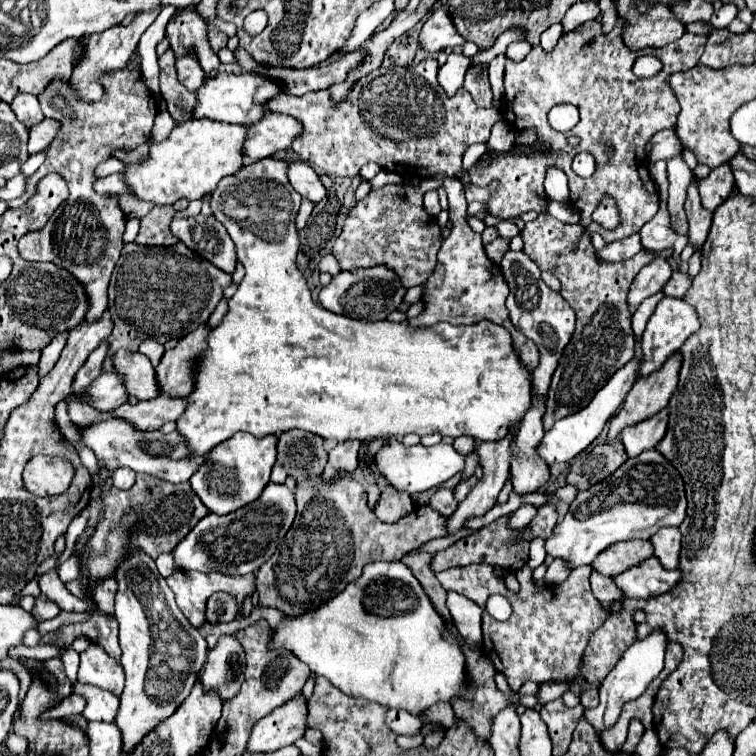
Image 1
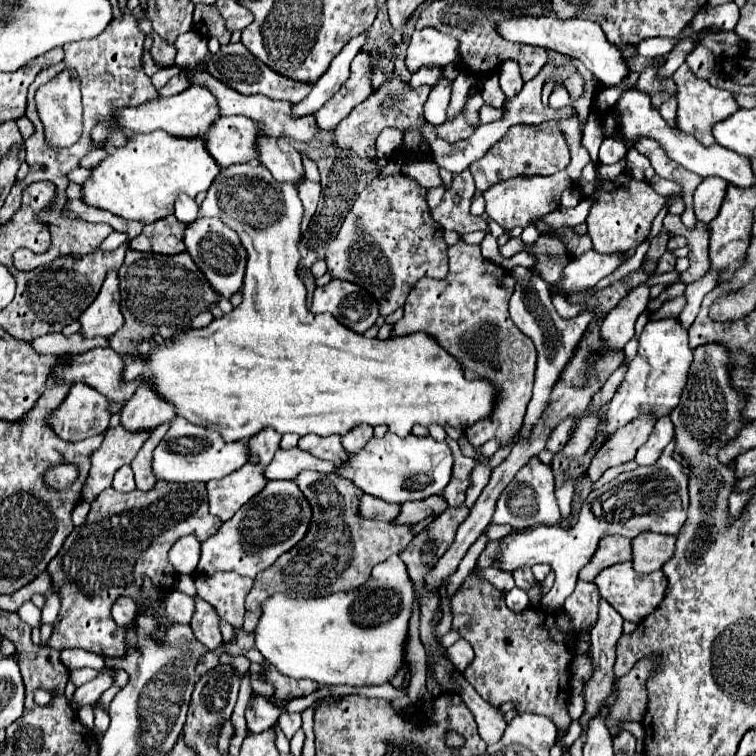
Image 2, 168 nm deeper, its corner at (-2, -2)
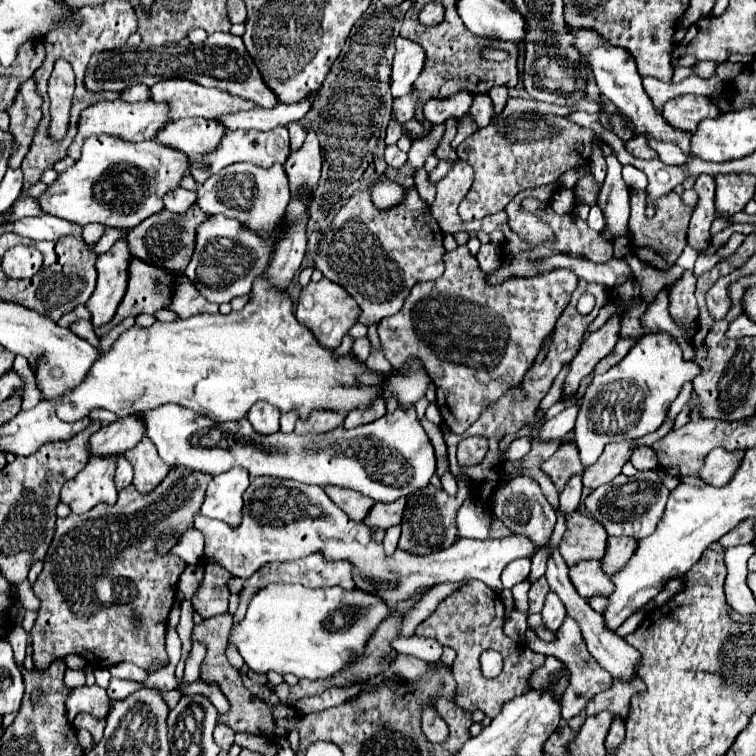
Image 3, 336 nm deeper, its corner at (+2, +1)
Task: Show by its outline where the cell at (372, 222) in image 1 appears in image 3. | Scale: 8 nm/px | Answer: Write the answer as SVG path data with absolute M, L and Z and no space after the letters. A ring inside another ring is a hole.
M435 125L433 131L429 133L429 137L425 139L417 139L413 141L413 147L409 151L409 159L401 169L395 167L387 167L377 179L391 179L395 183L399 183L405 189L405 199L389 209L377 209L371 201L371 189L377 181L369 183L365 189L357 191L335 215L333 223L329 225L329 229L325 231L323 239L319 241L319 251L315 257L315 267L333 283L341 285L361 307L361 317L359 321L365 325L373 325L379 323L383 317L395 315L401 307L405 297L409 295L411 287L419 281L433 281L439 279L443 275L443 231L437 223L437 219L431 215L429 205L419 197L417 193L417 185L415 185L415 171L423 167L425 159L435 151L439 139L443 137L445 127L443 125Z

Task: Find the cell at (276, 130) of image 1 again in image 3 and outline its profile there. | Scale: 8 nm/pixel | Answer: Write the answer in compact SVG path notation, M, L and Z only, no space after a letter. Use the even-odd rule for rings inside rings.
M181 119L169 123L165 129L159 131L157 141L175 149L181 149L189 157L211 153L221 143L221 137L225 135L225 125L221 125L217 119Z

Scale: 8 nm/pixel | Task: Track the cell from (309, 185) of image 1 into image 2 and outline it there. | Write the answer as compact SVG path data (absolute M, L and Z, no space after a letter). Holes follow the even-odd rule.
M261 136L255 140L257 162L265 166L277 182L295 184L303 176L301 154L295 150L289 138L267 138Z

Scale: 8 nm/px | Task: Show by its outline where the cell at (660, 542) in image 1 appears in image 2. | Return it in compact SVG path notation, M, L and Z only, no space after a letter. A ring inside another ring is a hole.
M643 532L641 536L631 540L633 570L639 574L661 570L661 564L665 564L665 560L673 556L673 548L675 548L675 536Z

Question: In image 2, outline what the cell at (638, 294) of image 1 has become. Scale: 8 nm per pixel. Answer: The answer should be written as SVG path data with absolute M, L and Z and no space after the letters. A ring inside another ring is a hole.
M641 284L631 290L617 306L607 314L601 324L601 340L615 352L623 350L623 346L635 336L635 322L639 314L647 308L649 302L649 286Z

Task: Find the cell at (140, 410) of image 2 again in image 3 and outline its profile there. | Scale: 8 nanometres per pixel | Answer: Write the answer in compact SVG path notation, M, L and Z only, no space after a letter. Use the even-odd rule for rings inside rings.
M139 413L121 417L101 427L89 441L91 455L123 455L145 437L145 421Z

